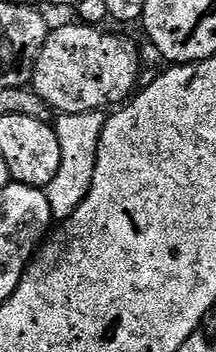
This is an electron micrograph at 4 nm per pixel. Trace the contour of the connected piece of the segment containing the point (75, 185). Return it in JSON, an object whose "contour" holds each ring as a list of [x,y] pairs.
{"contour":[[[103,112],[66,113],[55,118],[54,128],[62,147],[62,163],[58,167],[58,175],[50,179],[46,186],[48,202],[53,218],[63,223],[67,217],[74,215],[78,207],[86,199],[92,189],[92,180],[96,171],[96,152],[100,150],[100,136],[106,120]]]}

